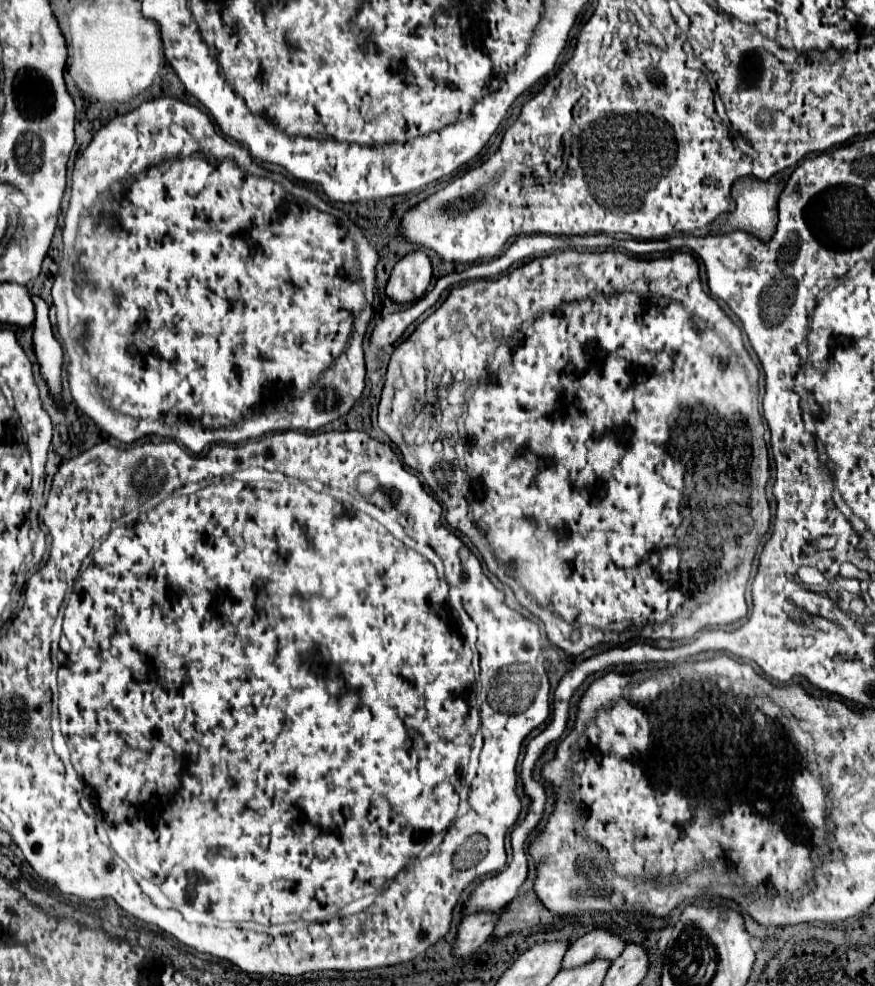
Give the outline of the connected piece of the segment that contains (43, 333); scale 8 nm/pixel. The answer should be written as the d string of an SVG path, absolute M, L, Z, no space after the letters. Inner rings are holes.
M30 295L36 307L34 319L34 347L40 363L42 377L48 381L50 391L54 395L60 393L60 375L62 375L62 345L56 341L52 333L52 325L48 319L48 305L38 295Z

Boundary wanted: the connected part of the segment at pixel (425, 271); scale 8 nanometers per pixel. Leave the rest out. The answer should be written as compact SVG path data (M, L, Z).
M420 249L404 255L386 285L386 295L398 303L412 303L424 295L432 279L432 263Z

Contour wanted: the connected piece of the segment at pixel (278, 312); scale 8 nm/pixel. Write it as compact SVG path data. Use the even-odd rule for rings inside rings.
M164 95L164 97L158 97L158 99L154 99L154 101L146 101L146 103L142 103L142 105L140 105L140 107L138 107L138 109L134 109L134 111L130 111L130 113L126 113L126 115L120 115L120 117L114 117L114 119L112 119L112 121L110 121L110 123L108 123L108 125L104 125L104 127L102 127L102 129L100 129L100 131L98 131L98 133L96 133L96 135L94 135L94 139L92 139L92 141L90 141L90 145L88 145L88 147L86 147L86 149L84 149L84 151L82 151L82 153L80 153L80 155L78 155L78 157L76 157L76 161L74 161L74 171L72 171L72 197L70 197L70 203L69 203L69 208L68 208L68 210L67 210L67 212L66 212L66 214L65 214L65 220L64 220L64 228L63 228L63 244L64 244L64 254L63 254L63 261L64 261L64 263L68 263L68 265L70 265L70 266L74 266L74 265L75 265L75 264L76 264L76 263L78 263L78 273L76 273L76 281L78 281L78 285L80 285L80 287L82 287L82 293L80 293L80 301L82 301L82 299L84 299L84 309L86 309L86 311L84 311L84 313L86 313L86 315L82 315L82 317L84 317L84 319L82 319L82 323L84 323L84 349L86 349L86 355L84 355L84 371L88 371L88 373L90 373L90 375L92 375L92 380L91 380L91 378L90 378L90 376L89 376L89 375L88 375L88 373L84 373L84 371L82 371L82 369L81 369L81 368L80 368L80 367L82 367L82 364L81 364L81 360L82 360L82 357L80 357L80 363L74 363L74 361L72 361L72 359L68 359L68 365L66 365L66 371L68 371L68 383L70 383L70 395L72 395L72 399L74 399L74 403L76 403L76 405L78 405L78 409L80 409L80 411L82 411L82 413L84 413L84 415L88 415L88 417L90 417L90 419L92 419L92 421L94 421L94 423L96 423L96 427L98 427L98 429L100 429L100 431L104 431L104 433L108 433L108 435L112 435L112 437L116 437L116 439L118 439L118 441L120 441L120 443L126 443L126 445L130 445L130 443L136 443L136 441L142 441L142 439L146 439L146 437L162 437L162 439L174 439L174 441L180 441L180 443L182 443L182 445L186 445L186 447L188 447L188 449L190 449L190 451L194 451L194 453L200 453L200 451L202 451L202 449L204 449L204 447L208 447L208 445L214 445L214 443L242 443L242 441L248 441L248 439L258 439L258 437L262 437L262 435L266 435L266 433L275 433L275 434L274 434L274 435L276 435L276 433L282 433L282 431L318 431L318 429L322 429L322 427L324 427L324 425L328 425L328 423L332 423L332 421L336 421L336 419L340 419L340 417L344 417L344 415L348 415L348 413L350 413L350 409L352 409L352 407L354 407L354 403L356 403L356 401L358 401L358 399L360 399L360 397L362 397L362 391L364 391L364 379L366 379L366 367L364 367L364 349L362 349L362 341L364 341L364 335L366 335L366 327L368 327L368 323L370 323L370 319L371 319L371 316L372 316L372 313L373 313L373 309L372 309L372 307L371 307L371 305L370 305L370 302L372 302L372 301L373 301L373 299L374 299L374 290L375 290L375 289L374 289L374 283L376 283L376 273L374 273L374 271L376 271L376 263L378 263L378 251L376 251L376 249L374 249L374 247L372 247L372 245L370 245L370 243L368 243L368 239L366 239L366 237L364 237L364 231L362 231L362 229L358 229L358 231L354 231L354 233L352 233L352 237L354 237L354 241L356 241L356 247L358 247L358 265L360 265L360 281L362 281L362 283L364 283L364 289L362 289L362 285L360 285L360 281L358 281L358 279L354 279L354 281L352 281L352 277L350 277L350 273L348 273L348 271L346 271L346 261L348 261L348 249L350 249L350 255L352 255L352 237L350 237L350 235L348 235L348 231L346 231L346 227L344 227L344 225L342 225L342 223L340 223L340 219L338 219L338 217L334 217L334 215L330 215L330 213L324 213L324 211L330 211L330 207L328 207L328 205L326 205L326 203L324 203L324 201L320 201L320 199L316 199L316 197L312 197L312 201L310 201L310 203L312 203L312 205L314 205L314 207L312 207L312 205L308 205L308 203L306 203L306 201L304 201L304 199L300 199L300 197L296 197L296 195L292 195L292 193L288 193L288 191L286 191L286 189L284 189L284 187L282 187L282 185L280 185L280 183L276 183L276 181L272 181L272 179L266 179L266 177L258 177L258 175L248 175L248 173L244 173L244 171L242 171L242 169L246 169L246 171L250 171L250 165L248 165L248 161L250 161L250 155L248 155L248 151L244 151L244 149L242 149L242 147L240 147L240 145L234 145L234 143L230 143L230 141L226 141L226 139L224 139L224 137L222 137L222 135L218 135L218 133L216 133L216 129L214 129L214 125L212 125L212 121L210 121L210 117L208 117L208 115L206 115L206 113L202 113L202 111L200 111L200 109L198 109L198 107L194 107L194 105L190 105L190 103L184 103L184 101L180 101L180 99L176 99L176 97L168 97L168 95ZM194 151L200 151L200 153L204 153L204 155L206 155L206 157L212 157L212 159L218 159L218 161L212 161L212 159L206 159L206 157L188 157L188 155L190 155L190 153L194 153ZM160 157L174 157L174 159L176 159L176 157L184 157L184 161L168 161L168 165L158 165L158 163L160 163L160 161L162 161L162 159L160 159ZM126 175L136 175L136 177L132 177L132 181L130 181L130 185L128 185L128 189L126 189L126 193L124 193L124 195L122 195L122 197L98 197L98 199L96 199L96 195L98 195L98 193L102 193L102 191L106 191L106 189L108 189L108 187L110 187L110 185L112 185L112 183L114 183L114 181L118 181L118 179L120 179L120 177L126 177ZM92 381L94 381L94 387L96 387L96 391L98 391L98 395L100 395L100 397L102 397L102 399L104 399L104 401L106 401L106 403L108 403L108 405L104 405L104 401L100 401L100 397L97 397L97 395L95 395L95 394L94 394L94 393L92 393ZM266 387L268 387L268 391L270 391L270 393L272 393L272 391L274 391L274 389L284 389L284 401L286 401L286 399L294 399L294 401L290 401L290 403L288 403L288 405L286 405L286 407L280 407L280 409L274 409L274 411L272 411L272 413L262 413L262 415L260 415L260 417L256 417L256 419L252 419L252 418L251 418L251 417L250 417L250 418L244 418L244 419L242 419L242 417L244 417L244 415L248 415L248 413L250 413L250 409L252 409L252 407L254 407L254 403L262 403L262 395L264 395L264 389L266 389ZM160 421L164 421L164 423L176 423L176 421L182 421L182 423L200 423L200 425L202 425L202 427L208 427L208 429L216 429L216 431L208 431L208 429L200 429L200 425L174 425L174 427L168 427L168 425L164 425L164 423L160 423Z

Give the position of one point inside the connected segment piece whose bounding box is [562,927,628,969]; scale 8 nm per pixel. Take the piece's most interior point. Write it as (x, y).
(601, 942)

